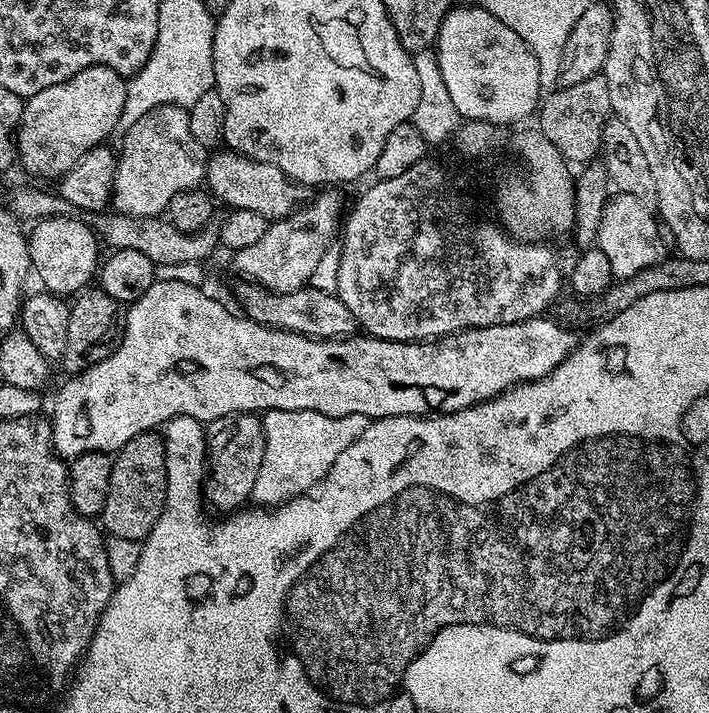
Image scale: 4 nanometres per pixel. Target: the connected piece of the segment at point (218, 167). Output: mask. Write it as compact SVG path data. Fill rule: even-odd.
M213 151L207 157L206 188L221 205L229 209L241 208L254 214L262 214L264 220L271 222L286 218L309 199L309 189L291 180L286 173L278 170L278 166L270 162L252 160L249 156L243 156L241 152L220 151Z

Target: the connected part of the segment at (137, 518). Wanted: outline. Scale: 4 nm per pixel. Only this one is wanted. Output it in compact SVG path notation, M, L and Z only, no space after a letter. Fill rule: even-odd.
M159 431L143 432L115 453L110 470L110 490L106 506L98 518L108 536L143 541L158 522L166 498L166 454L164 438Z

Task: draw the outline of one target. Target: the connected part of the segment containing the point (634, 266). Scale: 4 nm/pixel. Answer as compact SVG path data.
M616 192L609 195L606 206L602 210L602 222L598 226L596 244L602 250L602 254L610 258L612 274L617 281L630 278L638 274L638 270L646 270L665 259L663 239L665 240L665 237L662 235L661 225L649 205L634 198L634 194Z

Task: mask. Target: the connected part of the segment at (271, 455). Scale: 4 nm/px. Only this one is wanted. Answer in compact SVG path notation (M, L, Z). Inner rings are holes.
M273 408L263 413L262 421L265 454L250 499L256 506L286 504L296 496L311 493L330 470L334 458L354 443L370 423L368 417L362 414L327 416L315 412L313 416L302 416L302 410Z

